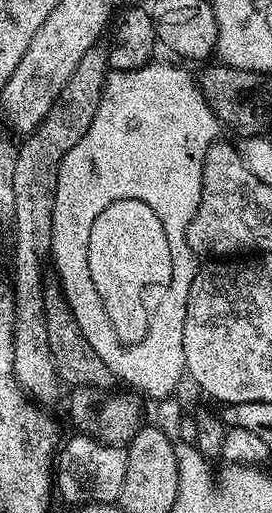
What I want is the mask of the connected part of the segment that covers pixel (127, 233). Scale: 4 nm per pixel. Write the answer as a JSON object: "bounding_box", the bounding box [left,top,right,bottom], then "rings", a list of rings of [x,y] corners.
{"bounding_box":[89,200,171,344],"rings":[[[122,200],[113,202],[91,227],[89,278],[93,278],[95,296],[101,311],[107,315],[111,329],[122,344],[140,344],[149,334],[152,309],[147,308],[147,291],[162,289],[171,281],[171,247],[161,226],[161,218],[149,210],[146,201]]]}

